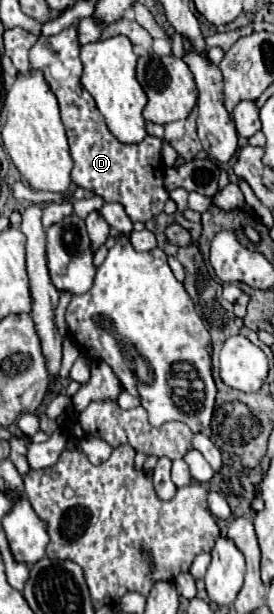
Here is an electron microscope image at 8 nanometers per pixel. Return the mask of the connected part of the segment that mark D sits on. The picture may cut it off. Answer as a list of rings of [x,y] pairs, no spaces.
[[[69,26],[63,32],[43,38],[39,36],[37,44],[29,52],[31,68],[37,68],[45,74],[45,80],[53,94],[59,100],[61,120],[67,128],[67,140],[71,158],[75,162],[71,180],[101,196],[105,202],[123,204],[131,222],[147,222],[159,212],[163,212],[169,194],[163,184],[163,160],[161,160],[161,140],[147,136],[143,142],[125,146],[121,144],[107,128],[101,112],[97,110],[93,96],[81,84],[81,60],[79,60],[79,42],[77,26]]]

